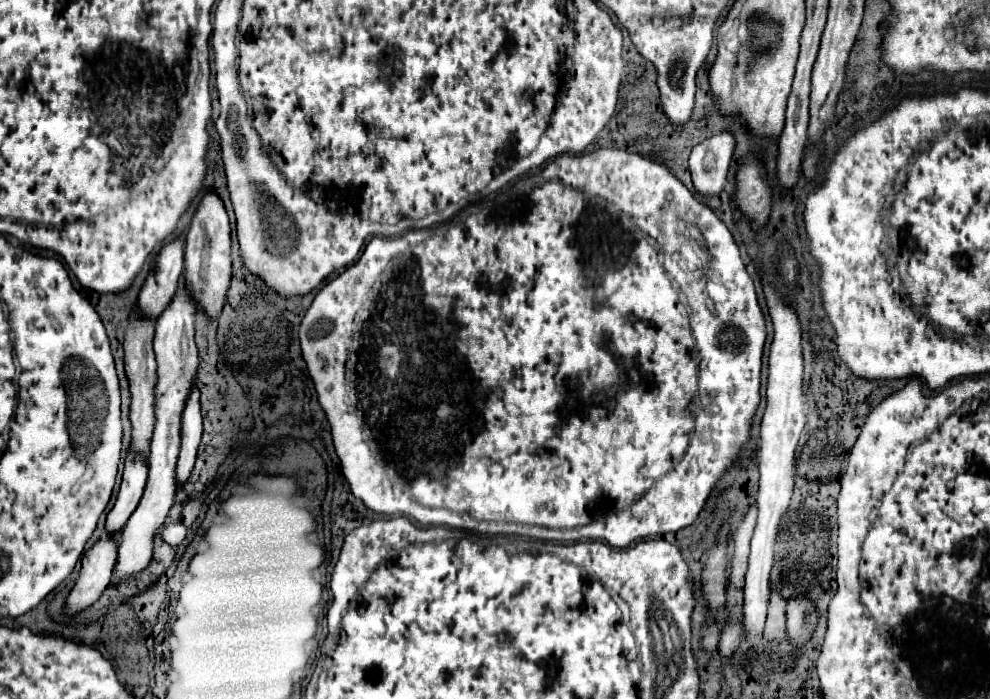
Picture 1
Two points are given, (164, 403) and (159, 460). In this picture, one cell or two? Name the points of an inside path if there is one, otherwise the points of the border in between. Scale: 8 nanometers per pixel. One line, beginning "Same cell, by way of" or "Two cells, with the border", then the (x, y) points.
Same cell, by way of (163, 432)

